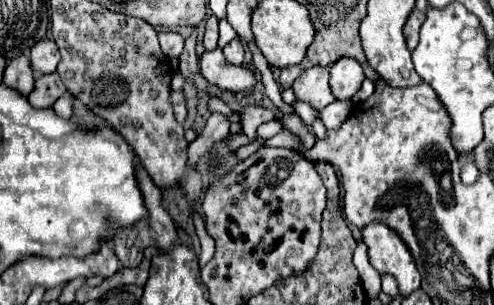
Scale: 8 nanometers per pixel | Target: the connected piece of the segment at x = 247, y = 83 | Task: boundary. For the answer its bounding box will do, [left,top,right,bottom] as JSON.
[198,49,254,93]

